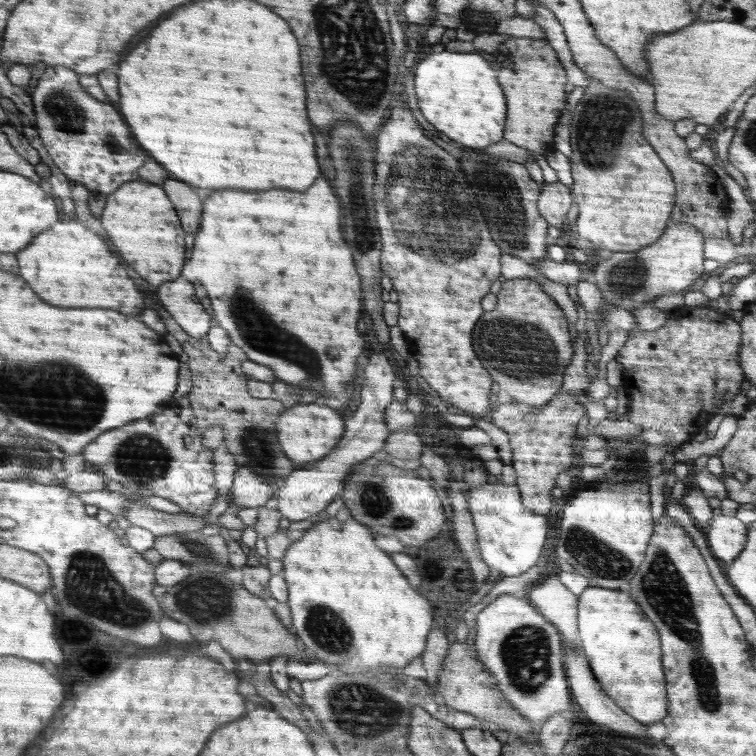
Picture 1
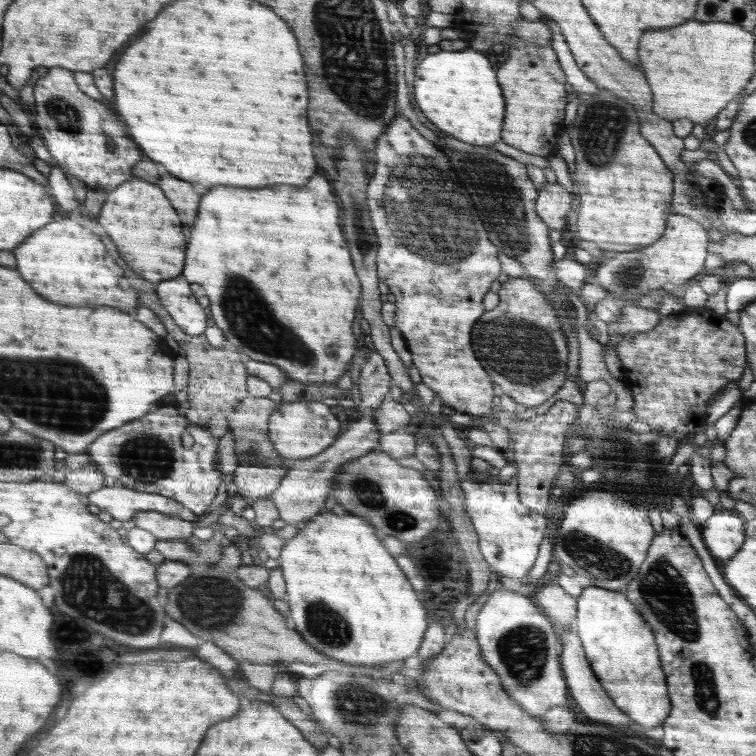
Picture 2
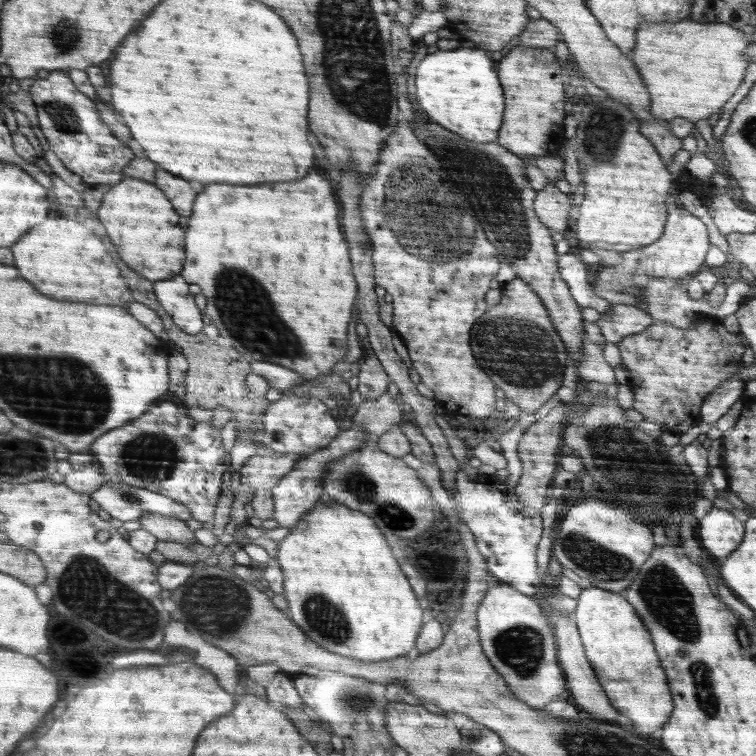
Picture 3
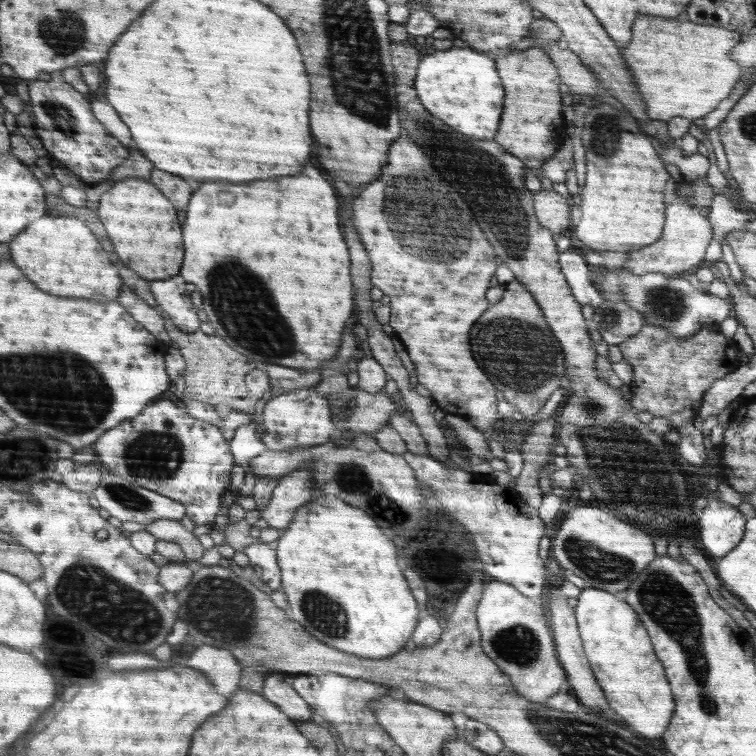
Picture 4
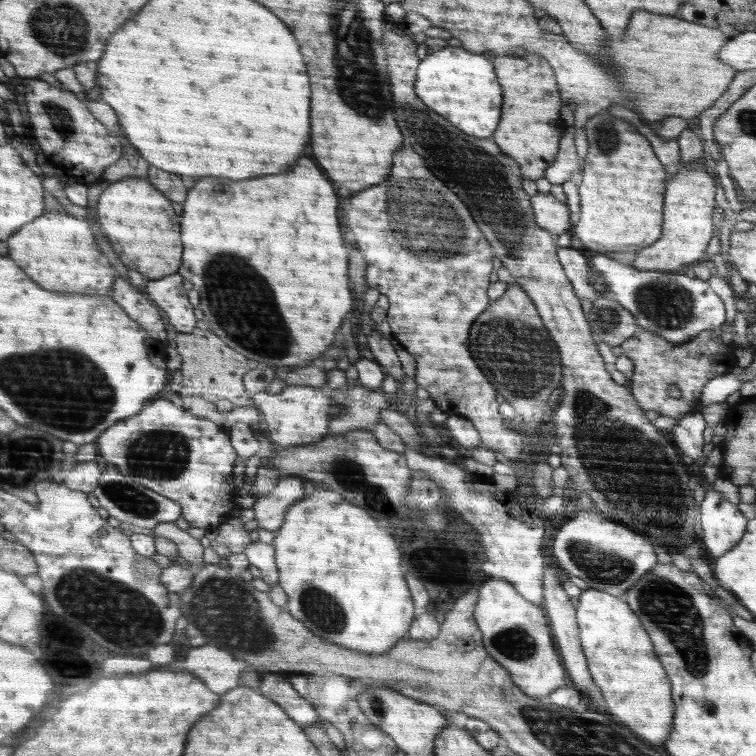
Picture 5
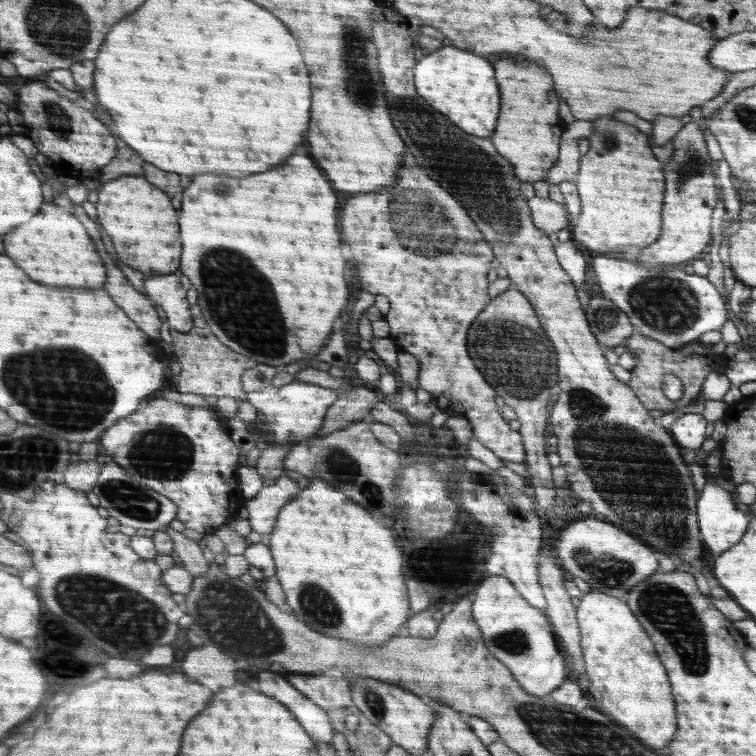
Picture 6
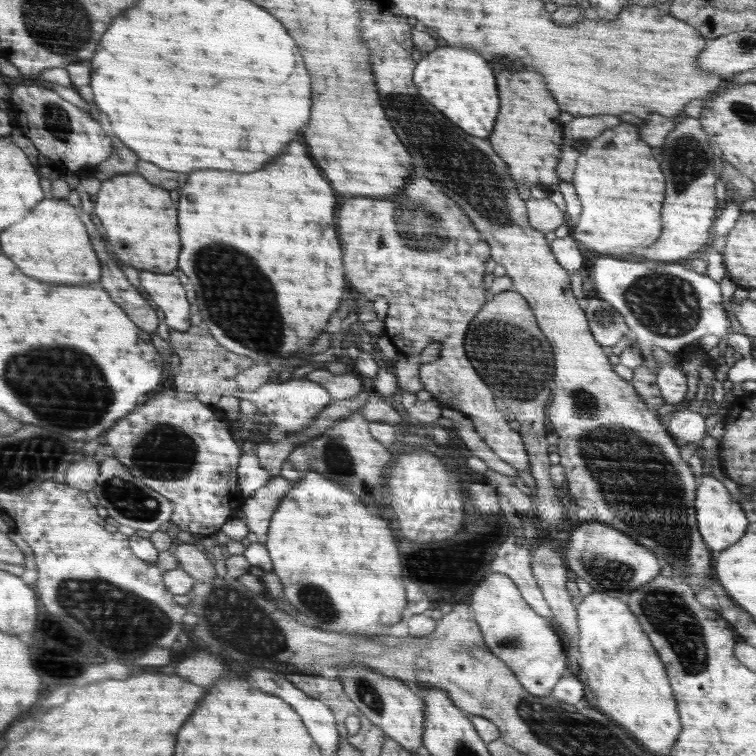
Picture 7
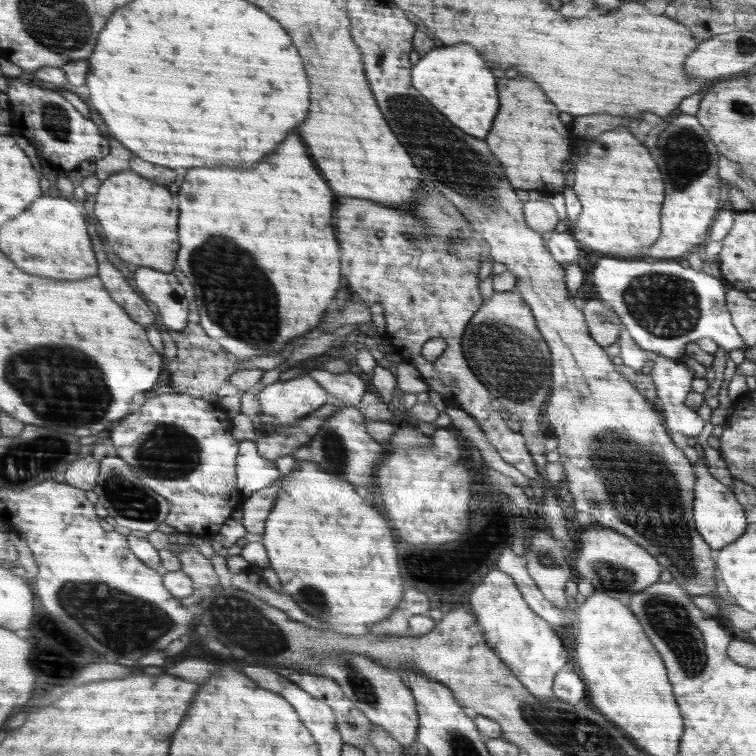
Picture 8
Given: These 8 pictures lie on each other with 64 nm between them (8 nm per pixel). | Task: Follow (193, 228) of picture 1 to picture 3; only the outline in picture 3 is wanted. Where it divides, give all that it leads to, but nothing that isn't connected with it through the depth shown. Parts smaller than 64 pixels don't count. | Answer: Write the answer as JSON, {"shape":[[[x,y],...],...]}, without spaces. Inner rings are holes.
{"shape":[[[160,170],[158,172],[158,186],[172,198],[172,202],[176,204],[184,204],[176,210],[180,210],[180,214],[184,214],[186,218],[190,218],[194,214],[194,204],[198,198],[198,192],[192,188],[192,182],[184,180],[184,178],[176,178],[174,174]],[[186,198],[186,200],[182,200]]]}

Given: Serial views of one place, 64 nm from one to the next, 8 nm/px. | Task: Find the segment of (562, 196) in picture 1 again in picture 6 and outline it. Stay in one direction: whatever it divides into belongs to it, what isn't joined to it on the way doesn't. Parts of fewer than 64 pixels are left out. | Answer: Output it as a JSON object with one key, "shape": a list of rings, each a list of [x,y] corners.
{"shape":[[[538,196],[530,198],[527,202],[530,204],[532,220],[540,230],[553,234],[568,227],[564,205],[550,198],[538,198]]]}

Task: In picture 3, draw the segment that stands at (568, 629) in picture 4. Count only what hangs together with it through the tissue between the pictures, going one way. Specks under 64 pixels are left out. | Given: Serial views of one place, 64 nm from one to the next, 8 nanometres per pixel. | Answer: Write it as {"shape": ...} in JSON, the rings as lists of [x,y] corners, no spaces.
{"shape":[[[553,613],[553,625],[556,626],[556,639],[559,642],[559,660],[564,670],[567,670],[567,686],[572,692],[570,695],[575,704],[578,704],[582,710],[594,714],[596,718],[604,718],[604,720],[616,720],[618,712],[610,706],[602,686],[598,684],[594,670],[590,668],[590,662],[584,656],[584,648],[580,642],[580,635],[573,614],[564,615],[564,613]]]}

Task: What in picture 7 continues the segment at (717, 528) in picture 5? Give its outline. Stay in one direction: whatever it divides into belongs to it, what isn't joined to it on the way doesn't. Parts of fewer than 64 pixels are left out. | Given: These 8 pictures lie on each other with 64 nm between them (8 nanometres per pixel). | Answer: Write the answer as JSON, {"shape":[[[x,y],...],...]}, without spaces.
{"shape":[[[708,468],[703,471],[699,492],[695,494],[696,518],[698,519],[699,533],[703,534],[704,542],[708,543],[714,553],[726,550],[728,546],[732,546],[734,542],[738,542],[744,536],[749,519],[740,505],[732,500],[732,496],[726,492],[722,482],[713,477]]]}

